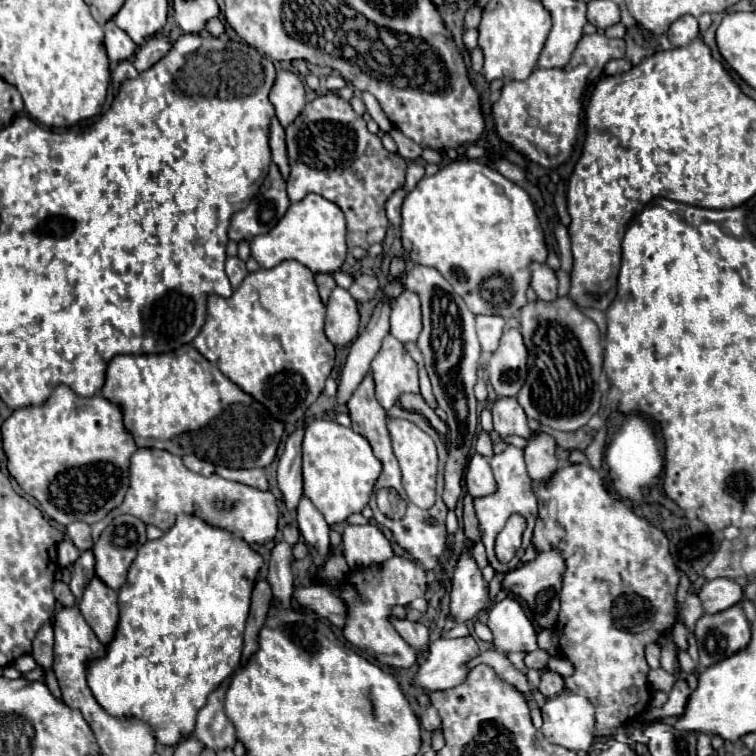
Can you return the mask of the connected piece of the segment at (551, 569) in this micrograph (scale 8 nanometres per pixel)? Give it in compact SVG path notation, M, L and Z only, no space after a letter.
M552 549L548 553L540 553L534 561L526 563L524 567L518 567L510 573L504 575L504 581L502 581L502 589L522 597L528 605L528 609L532 611L534 619L538 619L538 625L542 629L552 629L556 619L558 619L558 611L560 611L560 601L558 601L558 595L560 595L560 587L562 587L562 573L564 573L564 559L560 555L560 551Z

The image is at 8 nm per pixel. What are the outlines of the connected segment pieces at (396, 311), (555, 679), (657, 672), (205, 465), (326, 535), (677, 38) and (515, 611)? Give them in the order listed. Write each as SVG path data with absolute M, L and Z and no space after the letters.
M402 291L390 313L390 333L400 343L410 343L418 339L420 327L420 301L412 291Z
M546 671L546 673L542 675L542 681L540 681L540 685L538 685L538 691L540 691L546 699L558 695L562 689L564 689L564 681L562 681L562 677L560 677L558 673Z
M662 667L660 669L650 669L648 671L648 681L650 681L650 687L652 691L664 691L668 693L674 685L674 675L672 673L666 673Z
M186 455L184 459L184 465L194 471L194 473L200 473L200 475L212 475L216 471L214 463L208 463L208 461L202 461L202 459L196 459L196 455Z
M302 497L300 505L298 505L298 525L300 525L300 533L302 533L304 541L310 547L314 547L322 559L330 557L330 553L332 553L330 527L324 521L324 517L320 515L320 511L306 497Z
M684 15L680 19L676 19L670 29L668 29L668 39L672 41L672 45L676 47L682 47L682 45L688 45L692 39L696 39L700 35L700 29L698 29L698 19L692 17L692 15Z
M502 599L488 615L488 627L494 635L492 645L498 653L530 653L536 645L536 631L516 599Z

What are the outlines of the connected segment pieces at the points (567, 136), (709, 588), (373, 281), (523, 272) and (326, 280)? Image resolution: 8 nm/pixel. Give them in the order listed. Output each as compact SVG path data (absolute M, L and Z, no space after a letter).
M584 35L580 41L580 63L578 65L570 65L564 69L534 69L532 75L526 81L508 81L502 87L502 95L500 99L492 105L492 115L494 115L494 125L496 131L500 135L500 139L504 143L508 143L514 151L518 151L520 155L524 155L526 159L530 159L532 163L538 163L542 167L558 167L562 165L574 147L576 135L578 135L578 123L580 123L580 97L582 97L582 89L586 85L586 79L592 71L592 67L588 63L608 63L612 59L620 59L626 55L626 43L624 39L610 39L606 35Z
M718 577L712 581L706 581L698 593L702 607L706 613L718 613L724 611L736 603L742 601L744 589L728 577Z
M356 275L352 287L348 289L356 301L370 301L378 293L378 279L374 275Z
M474 159L446 163L436 175L420 179L402 203L400 239L406 257L414 263L438 269L474 315L516 317L518 309L526 305L526 289L530 285L528 265L532 261L546 261L544 233L530 195L486 163Z
M316 273L316 275L314 275L314 281L316 281L318 295L320 295L322 303L324 303L324 305L328 305L328 297L330 297L332 289L336 287L336 283L334 283L332 275L330 275L330 273Z

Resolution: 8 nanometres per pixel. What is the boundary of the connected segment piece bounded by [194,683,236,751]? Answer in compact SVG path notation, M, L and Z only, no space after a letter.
M226 683L208 695L208 703L200 709L196 719L194 735L214 751L234 747L236 743L234 725L224 713L224 693L226 693Z

